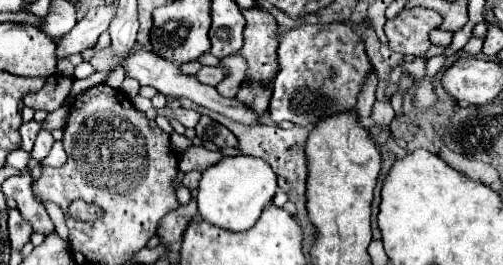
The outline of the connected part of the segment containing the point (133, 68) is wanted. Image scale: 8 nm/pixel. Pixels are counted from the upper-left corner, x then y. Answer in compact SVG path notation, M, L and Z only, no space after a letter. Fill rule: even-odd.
M139 50L139 52L131 54L129 60L123 62L123 66L125 66L127 76L135 78L141 86L153 86L157 92L161 92L165 96L171 96L171 98L179 98L179 100L187 98L187 100L191 100L191 102L195 102L199 106L205 106L205 108L209 108L213 112L219 112L219 114L223 114L227 118L233 118L237 122L243 122L243 124L257 124L257 116L251 114L251 110L247 110L241 102L237 102L237 98L223 98L213 86L205 86L195 76L183 74L181 68L177 68L175 64L151 54L149 50Z

